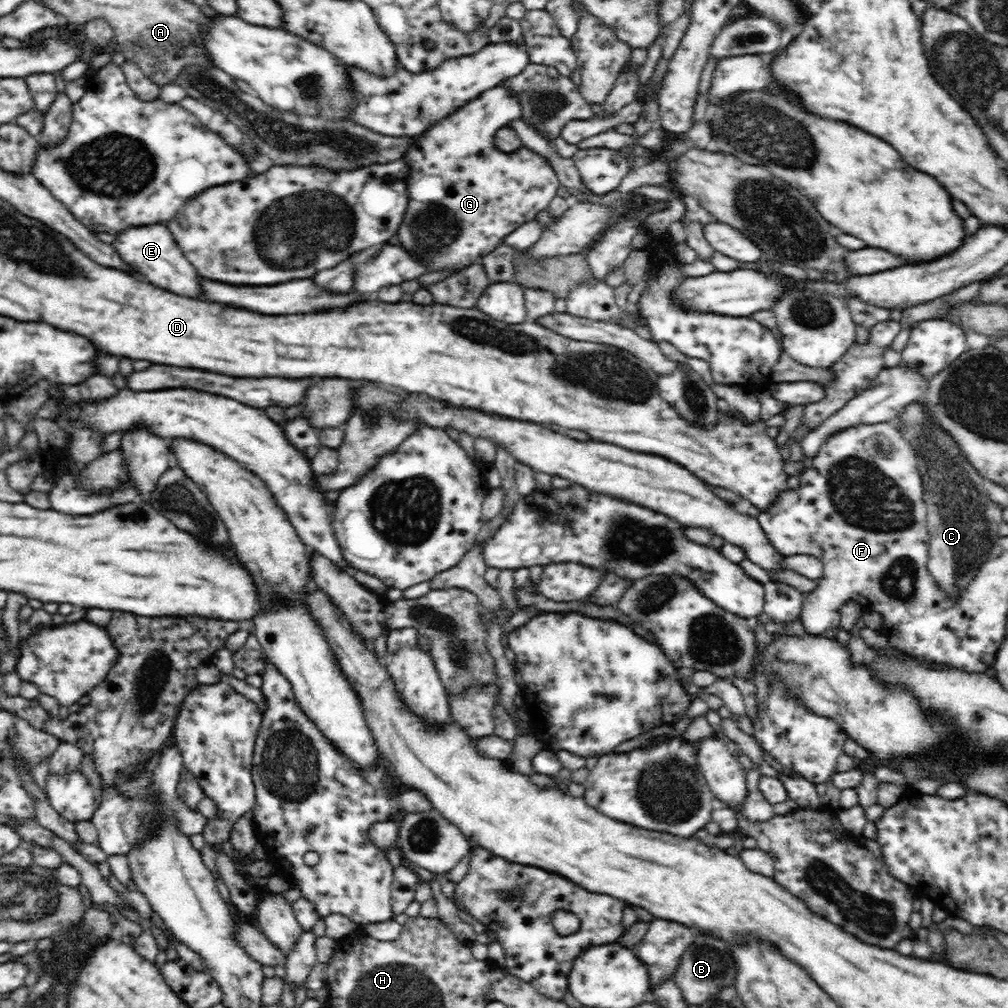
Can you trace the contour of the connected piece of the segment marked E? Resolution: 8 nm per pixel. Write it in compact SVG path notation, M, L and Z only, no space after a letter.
M162 223L146 225L145 227L130 227L126 231L116 235L112 243L118 251L118 256L122 257L122 262L132 268L135 274L146 276L148 282L170 290L180 296L188 298L200 298L200 282L198 282L198 272L188 264L184 254L174 240L173 233Z

